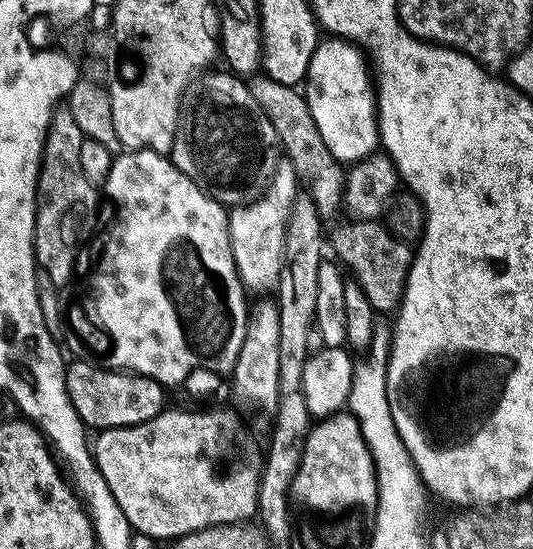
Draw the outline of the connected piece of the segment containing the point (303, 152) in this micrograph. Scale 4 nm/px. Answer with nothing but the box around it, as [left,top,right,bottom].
[245,72,344,199]

